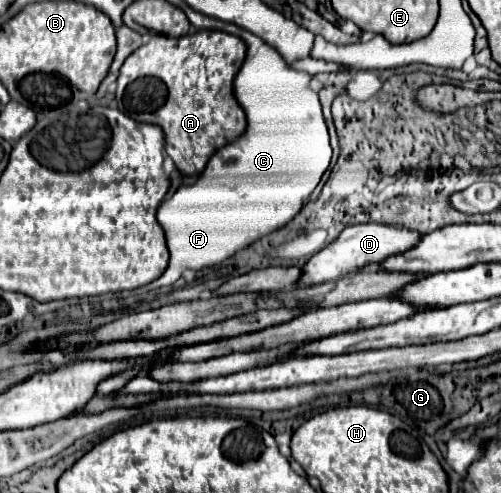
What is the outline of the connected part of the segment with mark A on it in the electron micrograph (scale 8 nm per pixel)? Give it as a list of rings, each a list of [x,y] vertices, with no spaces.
[[[195,31],[195,33],[189,33],[189,35],[177,37],[177,39],[165,37],[165,35],[153,35],[147,45],[141,45],[137,51],[133,51],[133,55],[129,55],[129,57],[125,59],[125,63],[123,63],[121,71],[119,71],[119,79],[117,79],[117,93],[115,93],[117,107],[119,107],[121,113],[129,115],[131,119],[135,119],[135,121],[139,121],[139,123],[159,125],[159,127],[163,129],[163,133],[165,133],[165,151],[167,151],[167,155],[173,159],[175,167],[177,167],[183,175],[199,175],[199,173],[205,169],[207,161],[211,159],[211,155],[213,155],[215,151],[219,151],[221,147],[225,147],[227,143],[231,143],[233,139],[237,139],[239,135],[245,133],[247,119],[245,119],[243,109],[239,107],[239,103],[237,103],[235,97],[233,97],[233,79],[235,79],[237,71],[241,69],[241,65],[243,65],[243,61],[245,61],[245,51],[247,51],[247,47],[245,47],[245,43],[243,43],[239,37],[229,35],[229,33],[223,33],[223,31]]]

